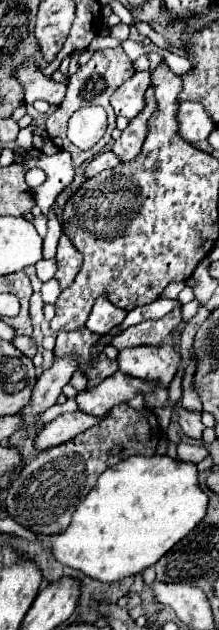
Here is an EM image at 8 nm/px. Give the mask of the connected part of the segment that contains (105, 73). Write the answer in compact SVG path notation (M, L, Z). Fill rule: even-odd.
M105 48L105 50L93 52L91 60L89 60L85 66L81 66L81 68L69 78L65 100L63 100L63 102L57 106L57 110L47 118L47 134L49 134L49 138L55 142L55 146L57 146L59 150L67 150L67 152L71 154L71 158L73 158L73 168L79 168L83 162L95 158L95 156L101 152L100 149L102 149L105 144L109 144L111 133L113 128L115 128L115 112L113 112L113 108L109 106L109 96L111 96L127 78L131 78L133 72L135 72L135 70L131 68L131 60L129 60L129 56L123 52L123 48ZM85 104L99 104L99 106L103 106L103 108L107 110L108 117L108 127L105 135L89 152L81 152L79 148L75 148L73 144L69 144L66 134L67 123L71 114L73 114L75 110L79 110L81 106L85 106Z

